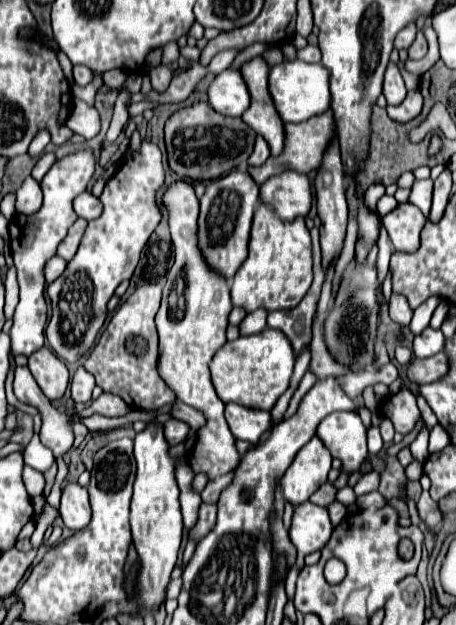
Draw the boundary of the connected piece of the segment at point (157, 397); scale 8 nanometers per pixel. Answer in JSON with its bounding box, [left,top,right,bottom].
[83,282,175,410]

